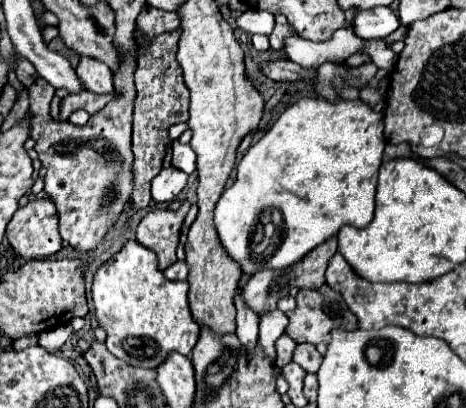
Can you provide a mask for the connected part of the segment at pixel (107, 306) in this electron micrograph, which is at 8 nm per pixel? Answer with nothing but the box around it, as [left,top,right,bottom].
[92,240,200,368]

